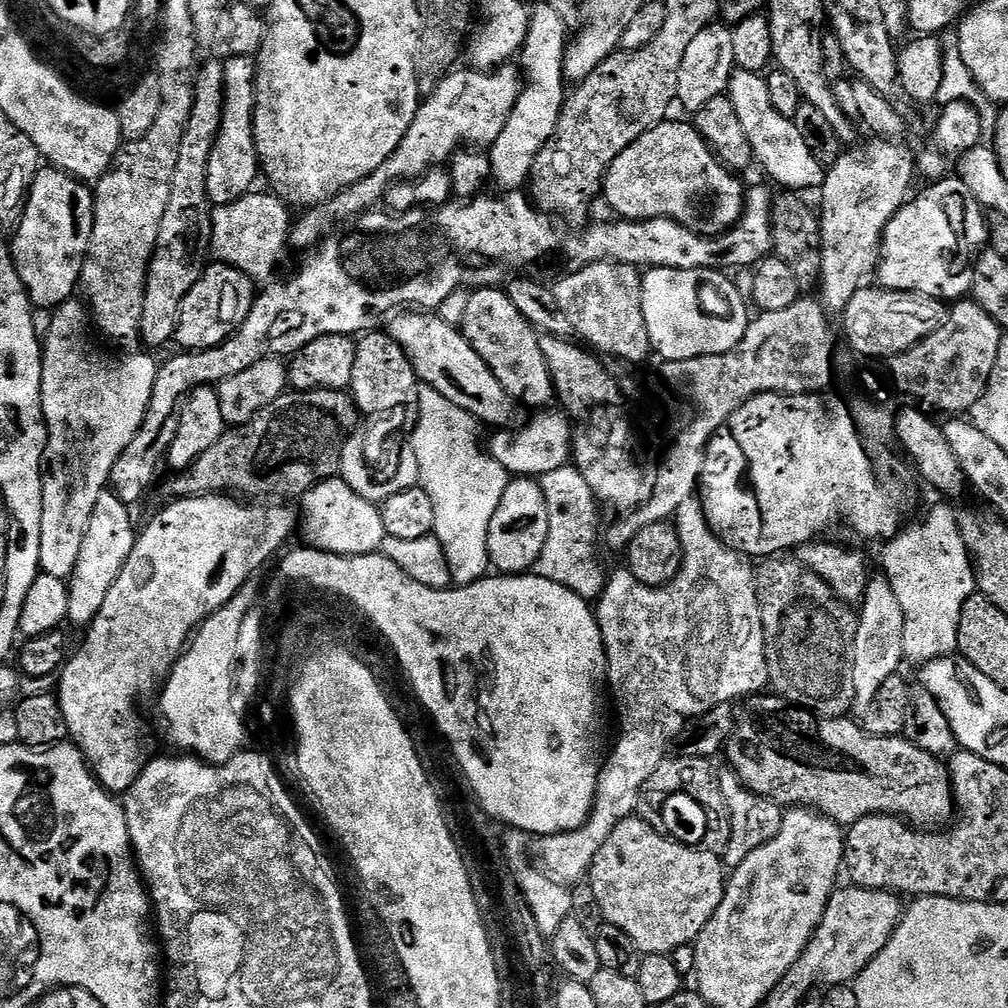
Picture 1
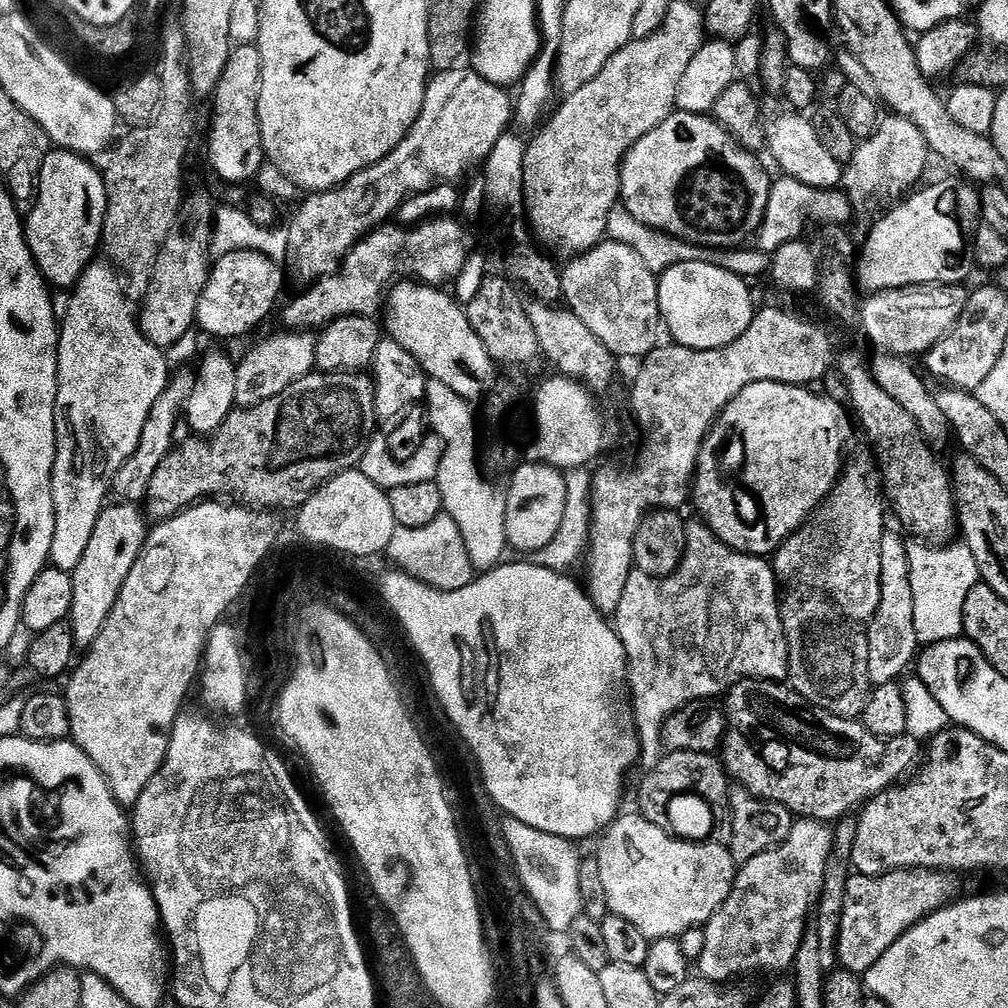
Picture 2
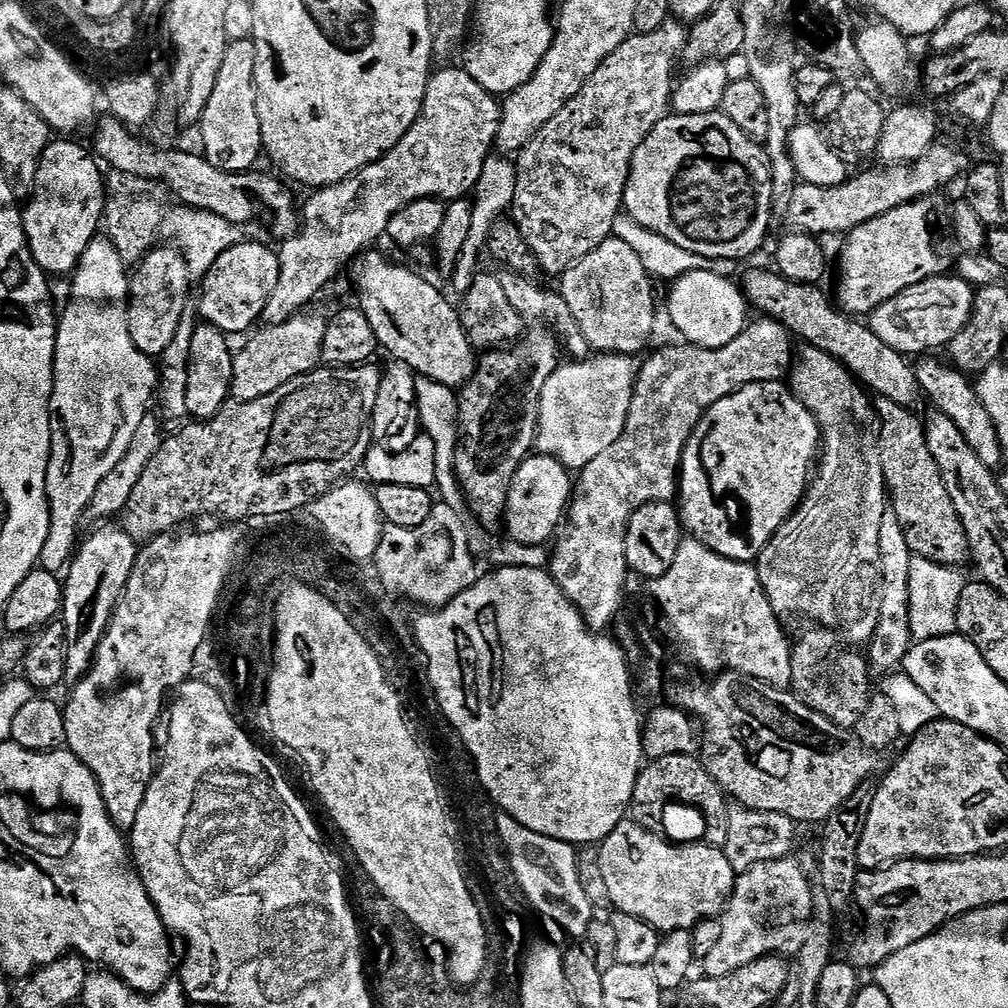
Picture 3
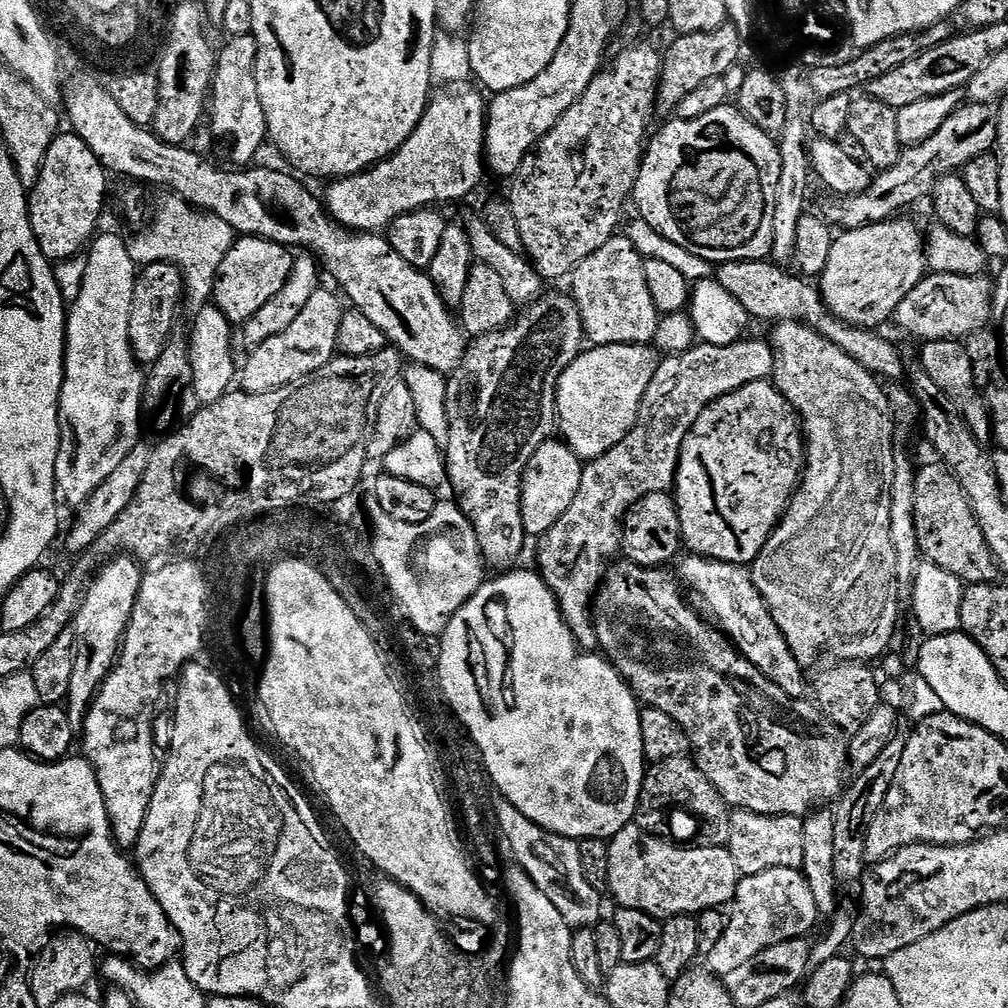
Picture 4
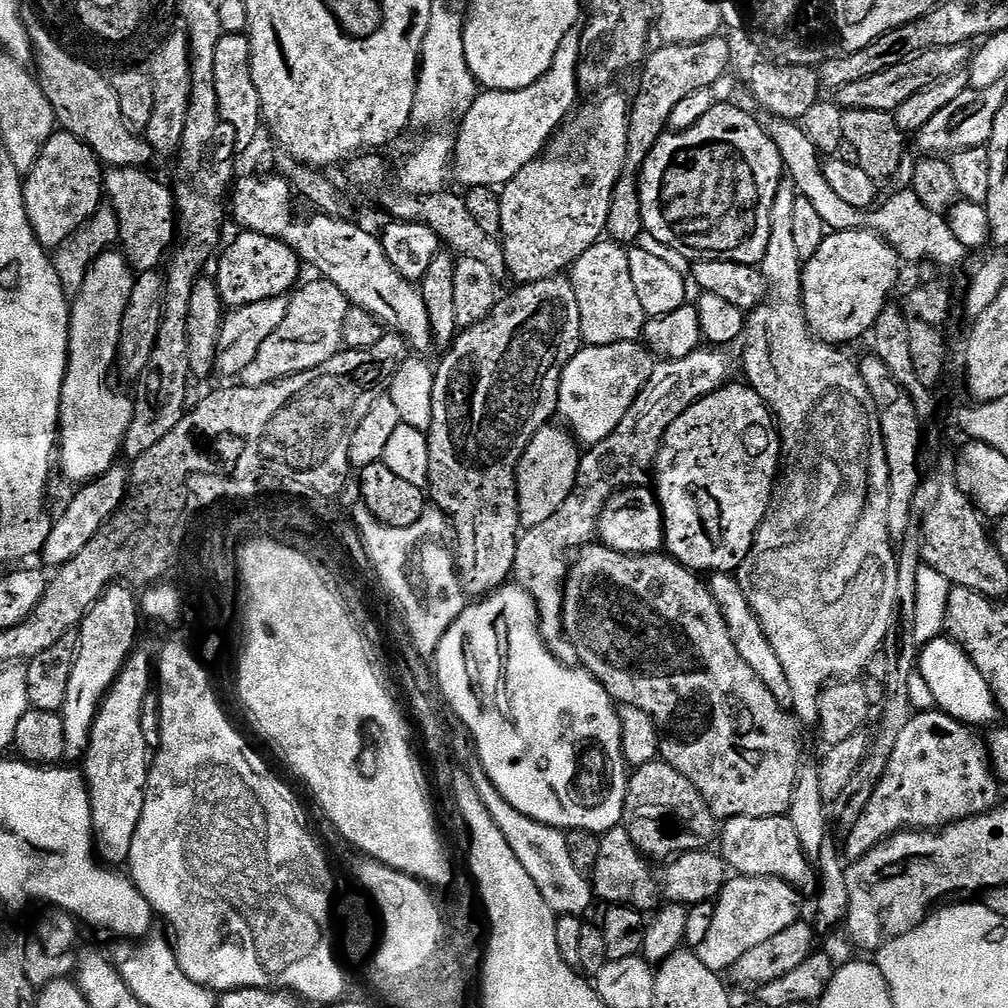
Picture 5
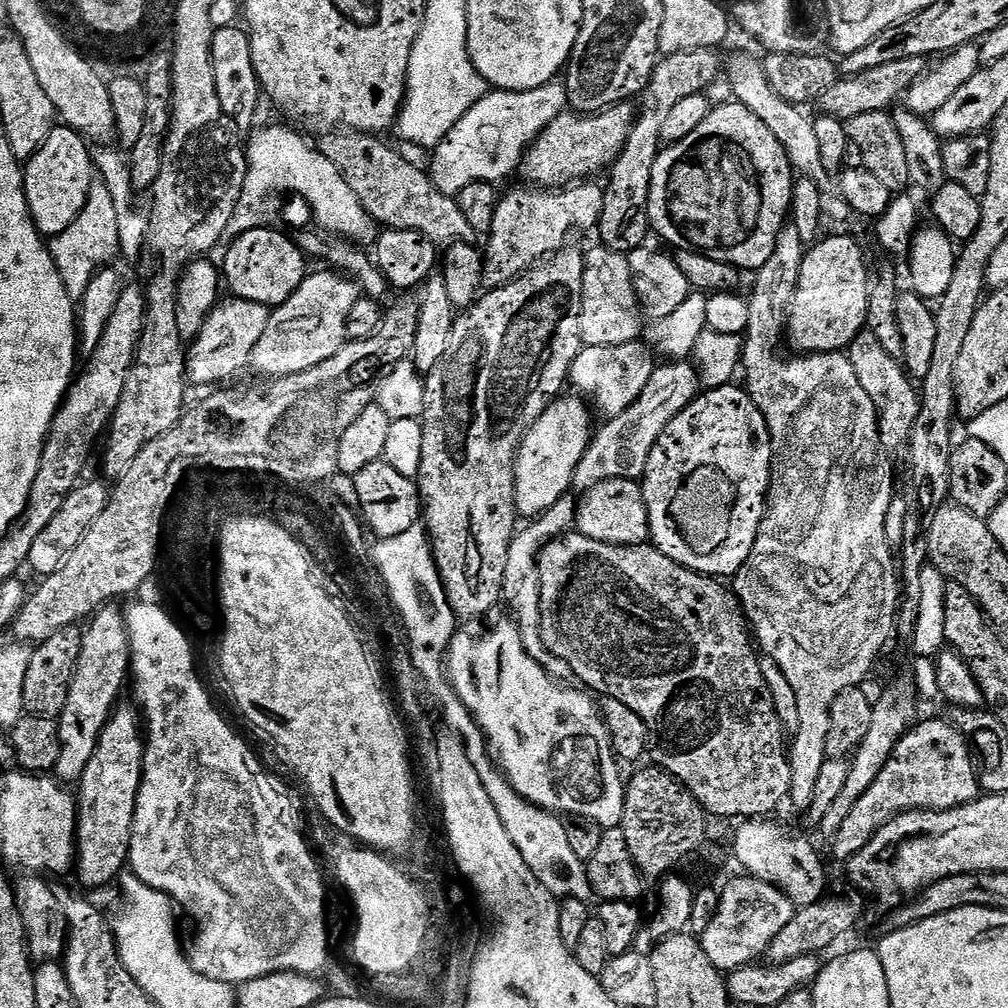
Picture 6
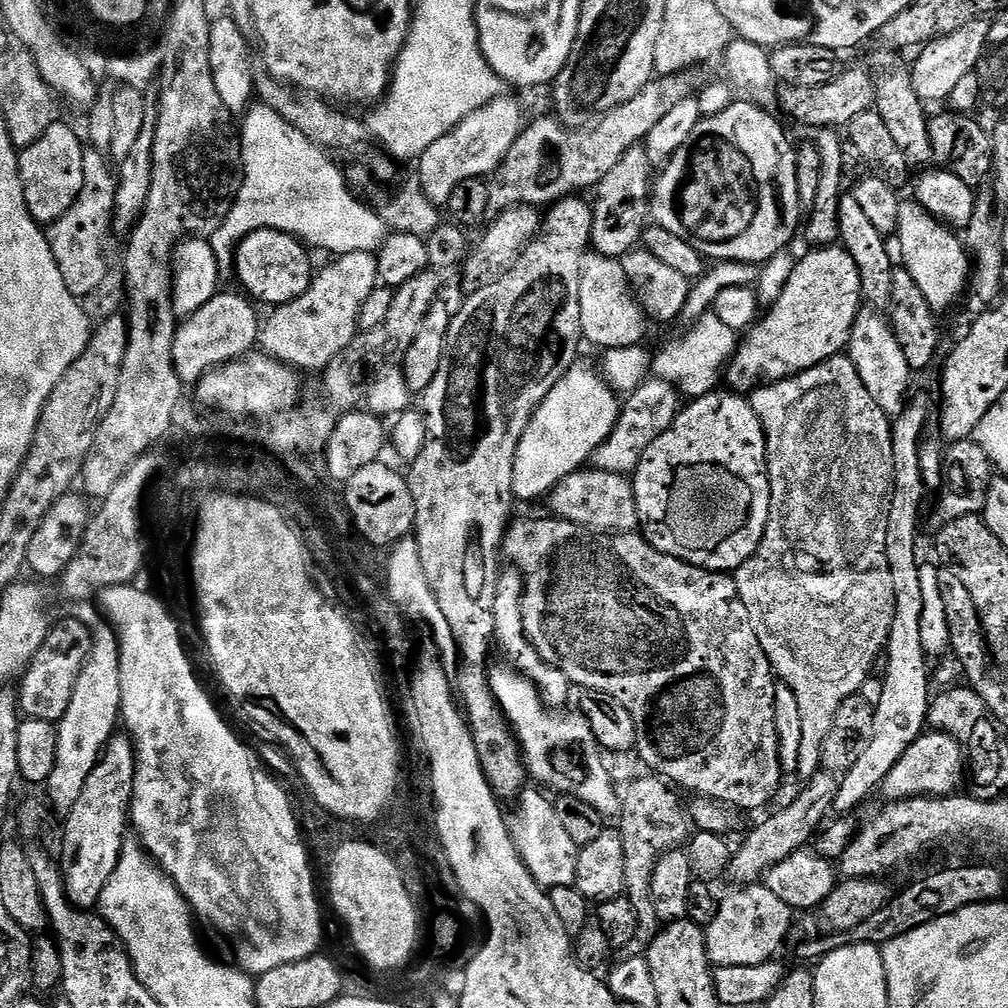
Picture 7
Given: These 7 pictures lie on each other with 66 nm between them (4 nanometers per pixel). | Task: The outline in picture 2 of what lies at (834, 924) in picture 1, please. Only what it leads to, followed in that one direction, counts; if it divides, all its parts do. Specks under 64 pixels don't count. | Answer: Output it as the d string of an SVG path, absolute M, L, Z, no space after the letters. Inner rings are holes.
M901 870L899 872L887 872L885 876L862 876L859 874L851 877L848 892L847 904L844 906L843 923L846 925L842 927L836 940L836 958L839 967L845 972L855 972L863 974L870 970L870 966L874 966L874 962L878 962L878 958L882 958L882 954L886 954L886 950L890 950L890 946L894 946L894 942L898 942L898 938L902 938L902 934L906 934L910 928L916 925L917 922L924 919L926 916L932 915L934 912L939 912L941 908L953 903L957 899L956 884L951 875L943 872L930 872L927 870Z

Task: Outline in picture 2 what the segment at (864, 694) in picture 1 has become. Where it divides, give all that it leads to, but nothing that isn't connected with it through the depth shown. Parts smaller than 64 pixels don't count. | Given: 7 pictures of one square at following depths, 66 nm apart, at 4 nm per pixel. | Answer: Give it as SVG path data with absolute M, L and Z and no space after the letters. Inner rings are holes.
M888 532L884 535L879 553L881 555L879 610L867 625L867 628L869 627L868 644L866 640L868 682L872 686L899 681L908 672L906 670L911 664L913 667L918 656L918 649L922 644L918 634L915 633L907 545L892 532Z

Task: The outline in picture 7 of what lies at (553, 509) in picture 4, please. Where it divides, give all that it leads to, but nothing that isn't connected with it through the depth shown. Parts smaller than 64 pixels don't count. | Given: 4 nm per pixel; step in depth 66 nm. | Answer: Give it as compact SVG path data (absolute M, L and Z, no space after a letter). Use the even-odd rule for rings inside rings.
M577 362L542 398L518 442L514 458L512 495L517 501L547 497L562 478L581 471L614 430L622 400L611 383L597 369L596 372L590 365Z

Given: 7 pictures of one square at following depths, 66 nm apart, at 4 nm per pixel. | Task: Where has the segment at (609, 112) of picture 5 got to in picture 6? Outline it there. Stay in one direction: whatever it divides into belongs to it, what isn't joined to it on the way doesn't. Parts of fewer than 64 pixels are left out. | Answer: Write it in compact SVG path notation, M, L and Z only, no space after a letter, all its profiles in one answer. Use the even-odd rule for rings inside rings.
M573 182L555 190L523 186L505 196L503 193L496 205L492 231L486 236L488 252L486 248L483 253L484 284L499 286L515 280L549 254L563 249L564 239L575 228L595 229L602 214L604 189L600 184L592 183L596 182Z

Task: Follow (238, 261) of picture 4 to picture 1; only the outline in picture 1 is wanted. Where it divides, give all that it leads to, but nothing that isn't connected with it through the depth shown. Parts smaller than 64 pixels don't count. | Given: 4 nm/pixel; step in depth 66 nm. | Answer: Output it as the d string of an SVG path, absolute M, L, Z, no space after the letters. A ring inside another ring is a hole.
M232 262L208 266L202 279L190 290L184 300L178 317L178 327L174 336L184 343L188 350L215 348L231 337L232 333L244 323L256 303L258 288L252 285L249 273Z

